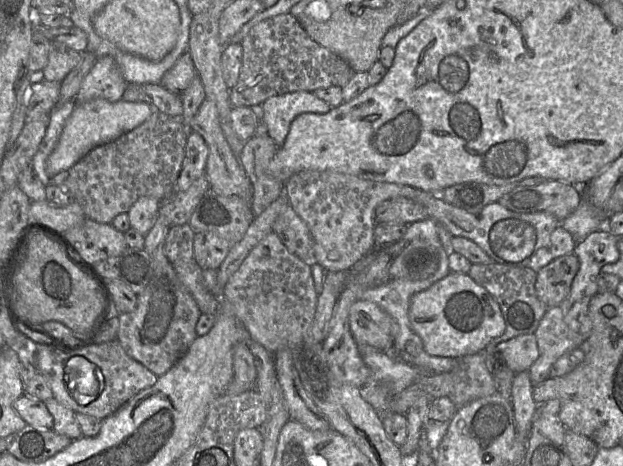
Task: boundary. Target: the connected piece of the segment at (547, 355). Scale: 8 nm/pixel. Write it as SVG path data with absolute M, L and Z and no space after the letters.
M560 306L548 308L534 335L539 355L528 369L533 386L549 377L550 368L558 358L579 347L564 322Z

